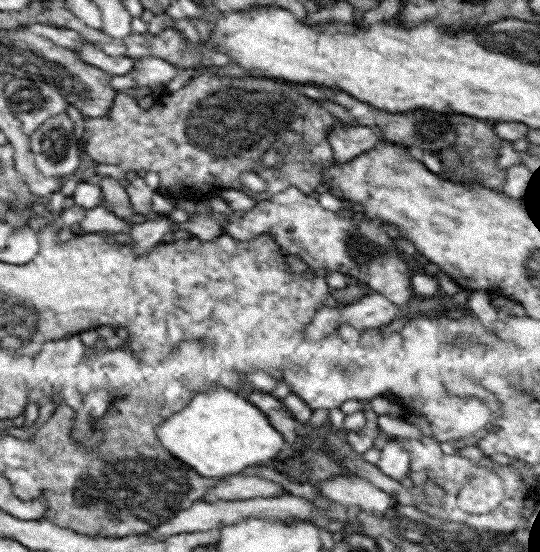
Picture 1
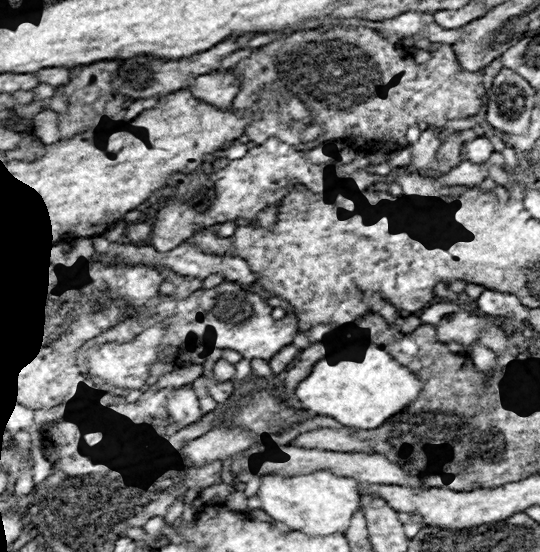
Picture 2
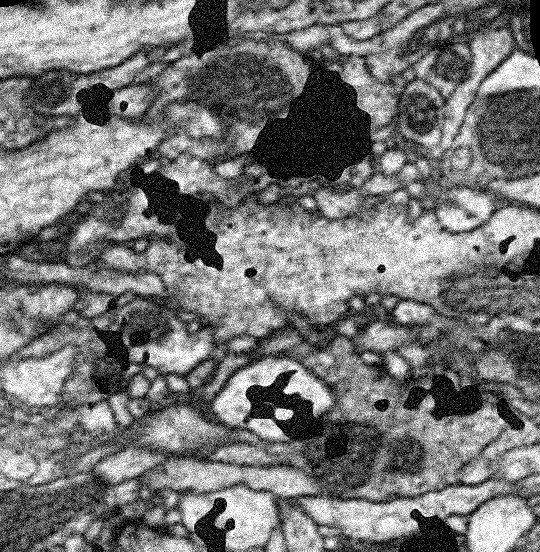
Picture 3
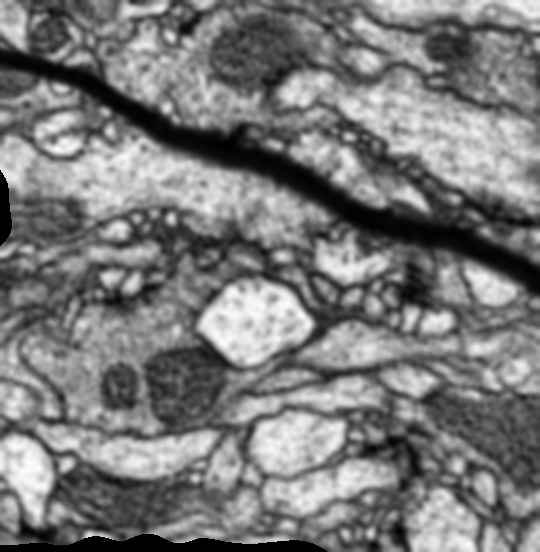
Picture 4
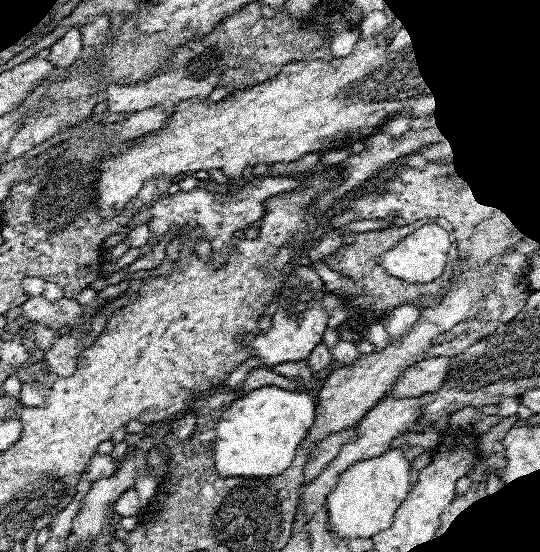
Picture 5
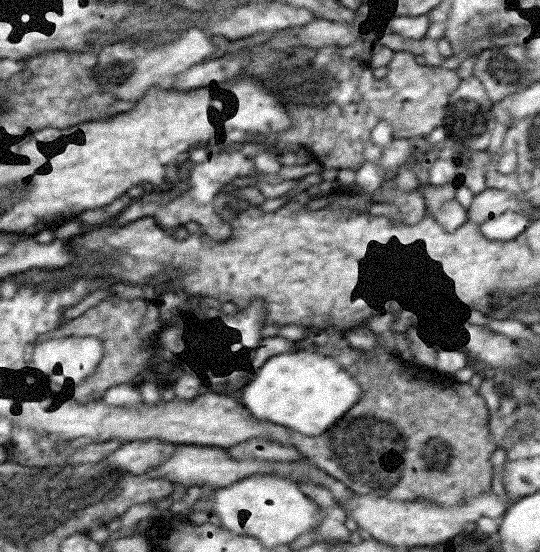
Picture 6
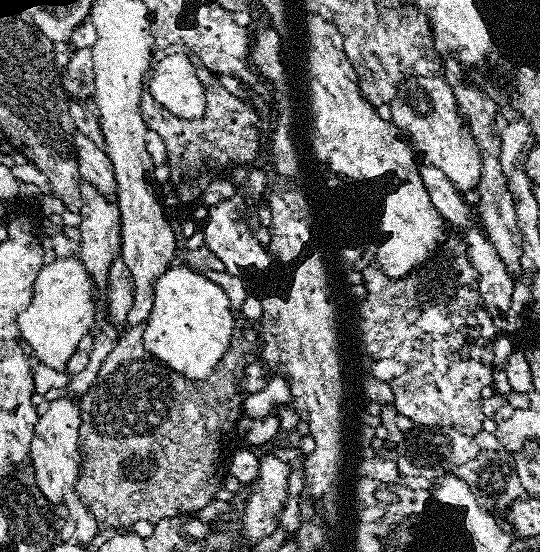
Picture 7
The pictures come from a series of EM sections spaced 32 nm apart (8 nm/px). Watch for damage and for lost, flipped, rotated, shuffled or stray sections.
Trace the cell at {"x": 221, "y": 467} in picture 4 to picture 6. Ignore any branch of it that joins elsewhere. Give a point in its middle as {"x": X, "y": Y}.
{"x": 332, "y": 529}

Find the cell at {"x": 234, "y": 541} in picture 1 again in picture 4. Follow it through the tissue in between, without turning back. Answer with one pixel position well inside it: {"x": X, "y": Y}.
{"x": 295, "y": 441}

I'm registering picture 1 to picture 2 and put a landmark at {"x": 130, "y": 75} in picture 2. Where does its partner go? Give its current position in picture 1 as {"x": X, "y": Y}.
{"x": 436, "y": 128}

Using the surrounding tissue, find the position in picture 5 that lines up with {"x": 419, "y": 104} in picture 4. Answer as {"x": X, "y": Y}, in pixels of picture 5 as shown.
{"x": 221, "y": 119}

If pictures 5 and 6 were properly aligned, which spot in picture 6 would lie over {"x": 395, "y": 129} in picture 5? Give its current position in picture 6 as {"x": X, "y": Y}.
{"x": 5, "y": 248}

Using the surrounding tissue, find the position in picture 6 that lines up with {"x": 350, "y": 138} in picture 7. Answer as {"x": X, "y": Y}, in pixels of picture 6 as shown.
{"x": 148, "y": 142}

